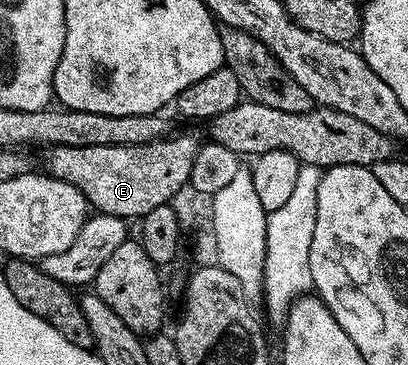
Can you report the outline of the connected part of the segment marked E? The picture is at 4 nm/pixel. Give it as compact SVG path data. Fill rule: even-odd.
M180 133L152 141L148 145L107 145L106 147L66 147L43 150L47 176L70 183L82 191L97 214L139 219L154 207L169 204L180 188L189 184L191 167L202 141L192 133Z

